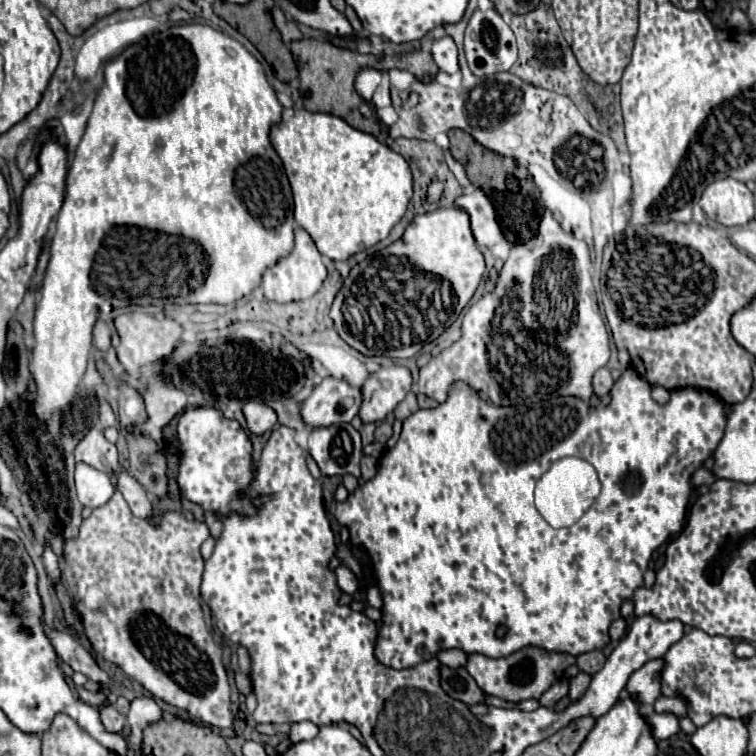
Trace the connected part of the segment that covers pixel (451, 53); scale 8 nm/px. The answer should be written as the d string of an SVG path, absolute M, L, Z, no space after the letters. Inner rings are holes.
M447 35L443 39L437 39L433 43L433 59L439 65L441 71L445 73L457 73L459 71L459 61L457 61L457 47L453 43L453 39Z

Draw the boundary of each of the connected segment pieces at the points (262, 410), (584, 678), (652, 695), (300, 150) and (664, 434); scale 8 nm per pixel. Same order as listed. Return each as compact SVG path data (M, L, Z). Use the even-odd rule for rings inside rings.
M255 401L245 403L243 405L243 415L245 415L245 421L247 421L247 429L253 435L263 435L277 425L275 411L271 407L263 405L263 403L255 403Z
M583 671L571 679L571 689L569 689L571 701L575 701L577 697L581 697L585 693L585 689L589 687L589 681L591 681L591 675L587 675Z
M663 659L647 661L627 681L627 693L641 705L651 705L661 695L661 665Z
M289 107L289 109L283 109L283 119L271 127L271 143L273 143L275 151L277 151L279 157L281 157L283 167L285 167L285 173L287 173L287 179L289 179L289 183L291 183L293 201L295 201L295 221L311 235L311 239L315 241L315 245L317 245L317 249L319 249L321 255L325 255L325 257L329 257L329 259L333 259L333 261L343 261L343 259L349 259L349 257L355 255L355 253L365 251L367 247L373 247L375 243L383 241L383 239L389 235L389 231L393 229L393 225L395 225L395 223L403 217L403 213L407 211L407 205L409 205L411 195L413 195L411 169L409 169L407 161L405 161L399 153L391 151L387 145L379 143L373 135L363 133L363 131L359 131L359 129L353 129L345 119L335 117L335 115L329 115L329 113L311 113L311 111L307 111L307 109L293 109L293 107Z
M625 369L625 371L623 371L621 379L619 379L619 381L613 385L613 389L611 389L611 403L609 403L607 407L603 407L603 409L593 409L593 407L589 407L585 401L581 401L579 397L555 397L555 399L547 399L547 401L531 403L531 407L527 407L527 405L517 405L517 407L497 407L497 405L491 405L491 403L487 403L487 401L481 401L479 395L477 395L473 389L469 389L469 385L465 385L465 383L461 383L461 381L459 381L457 385L453 385L453 389L449 391L449 401L445 401L445 403L439 405L437 409L419 409L417 413L413 413L409 419L403 421L401 437L399 437L397 445L395 445L393 449L389 449L389 451L379 459L377 475L375 475L371 481L365 481L363 485L359 485L357 491L355 491L353 495L349 495L347 501L337 503L337 509L335 509L335 517L337 517L337 521L339 521L341 525L347 525L347 527L349 527L349 531L351 531L351 541L353 541L353 543L363 543L363 545L367 547L367 551L371 553L371 561L373 561L375 577L377 577L377 583L379 583L379 589L381 589L381 595L383 595L383 609L381 609L381 613L383 613L383 627L379 629L379 637L377 637L377 659L379 659L383 665L389 665L389 667L393 667L393 669L405 669L405 667L413 667L413 665L419 665L421 661L427 661L427 659L435 657L435 655L437 655L439 651L443 651L443 649L461 649L461 651L465 651L467 655L471 655L471 653L481 653L481 655L485 655L485 657L493 657L493 659L507 657L507 655L515 653L517 649L523 649L523 647L529 647L529 645L533 645L533 647L541 647L541 649L547 649L547 651L569 653L569 655L575 655L575 657L581 655L581 653L589 653L589 651L593 651L593 649L603 649L603 647L609 643L609 633L607 633L607 629L609 629L611 621L619 619L621 603L627 601L627 599L631 599L635 589L643 587L643 573L645 573L647 567L649 567L649 559L651 559L653 551L659 549L665 541L669 541L669 539L675 537L677 533L681 533L681 529L683 529L683 525L685 525L685 521L687 521L687 509L689 509L689 499L691 499L691 491L693 491L693 487L691 487L691 477L693 477L693 473L695 473L699 467L705 465L705 461L707 461L707 459L713 455L713 451L717 449L721 437L725 435L725 423L727 423L725 403L723 403L723 401L721 401L713 391L707 391L707 389L701 389L701 387L683 387L683 389L673 389L669 401L667 401L665 405L659 405L659 403L653 401L653 397L651 397L651 385L649 385L649 383L647 383L647 381L645 381L637 371L633 371L633 369ZM563 457L589 459L591 465L595 467L597 475L599 475L599 481L601 481L601 493L599 493L599 497L595 499L593 507L591 507L583 517L581 517L581 521L577 521L577 525L571 525L569 529L553 529L553 527L551 527L551 525L549 525L549 523L539 515L539 511L535 511L533 491L535 491L535 483L537 483L537 479L539 479L539 477L541 477L541 475L551 467L551 463L557 461L557 459L563 459ZM499 625L505 625L505 627L507 627L505 637L497 637L497 635L495 635L495 631L497 631Z

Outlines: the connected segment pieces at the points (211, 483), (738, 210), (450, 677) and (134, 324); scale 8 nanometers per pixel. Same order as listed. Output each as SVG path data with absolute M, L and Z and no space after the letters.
M197 407L187 409L179 417L177 435L183 445L177 483L185 497L193 503L199 503L205 511L211 509L221 515L225 515L227 511L237 511L251 515L255 511L253 503L249 499L237 497L237 491L243 491L253 477L251 443L241 425L237 421L225 419L219 409Z
M731 177L709 183L699 205L709 219L715 219L717 223L727 227L747 225L755 217L753 193L745 183Z
M441 665L439 673L441 673L441 687L449 697L463 701L467 705L483 703L485 693L477 687L477 683L473 681L473 677L467 673L465 667L449 669L449 667Z
M125 313L115 319L117 333L121 337L121 343L117 347L117 357L121 365L157 365L157 357L165 357L165 353L173 353L173 349L179 345L183 327L175 323L173 319L155 319L145 313Z

